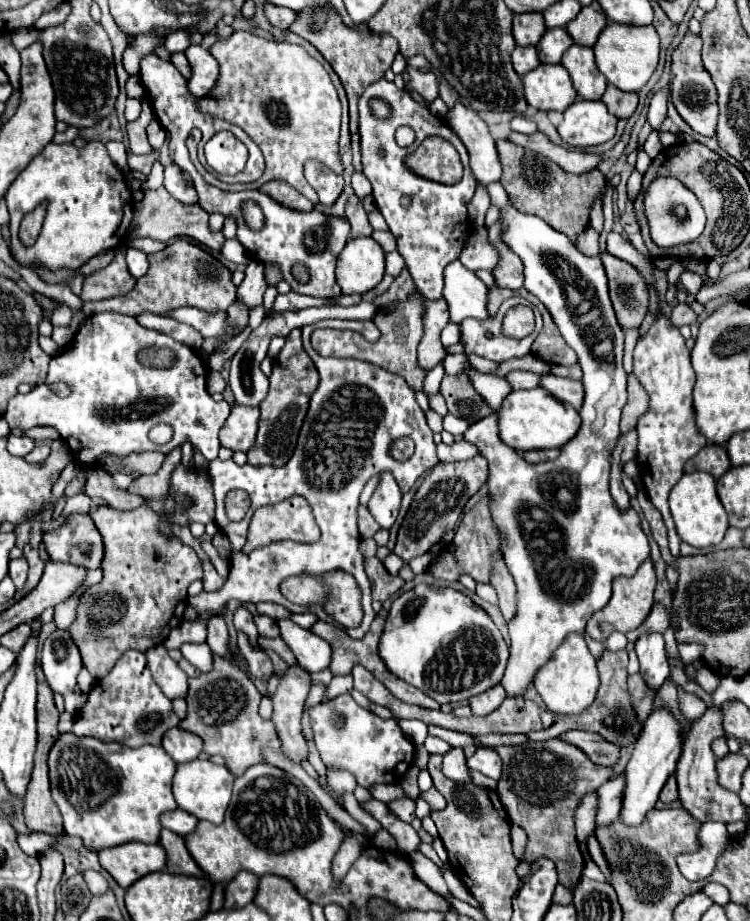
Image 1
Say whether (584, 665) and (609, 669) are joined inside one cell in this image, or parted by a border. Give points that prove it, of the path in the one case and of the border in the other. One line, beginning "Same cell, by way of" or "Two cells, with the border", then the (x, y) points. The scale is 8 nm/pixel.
Two cells, with the border (558, 715), (578, 715), (594, 703), (601, 684), (597, 669), (597, 659)

